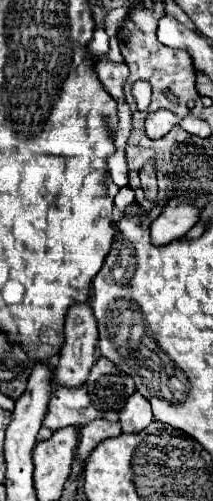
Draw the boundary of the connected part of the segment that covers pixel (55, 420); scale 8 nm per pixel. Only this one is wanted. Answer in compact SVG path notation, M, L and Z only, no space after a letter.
M57 386L55 394L49 400L49 408L43 418L43 426L47 426L49 430L59 430L59 428L71 426L71 424L83 426L101 416L109 418L111 422L117 422L115 412L101 414L93 408L85 386L77 386L77 388Z

